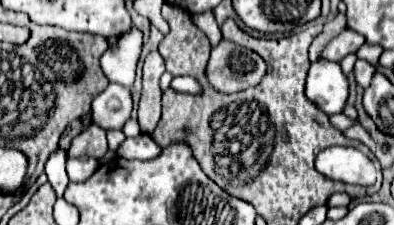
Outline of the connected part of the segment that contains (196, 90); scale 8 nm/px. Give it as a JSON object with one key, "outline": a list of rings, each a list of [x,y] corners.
{"outline":[[[180,76],[180,78],[174,78],[170,86],[172,86],[174,90],[188,92],[188,94],[200,94],[200,90],[202,90],[198,78],[194,78],[194,76]]]}

